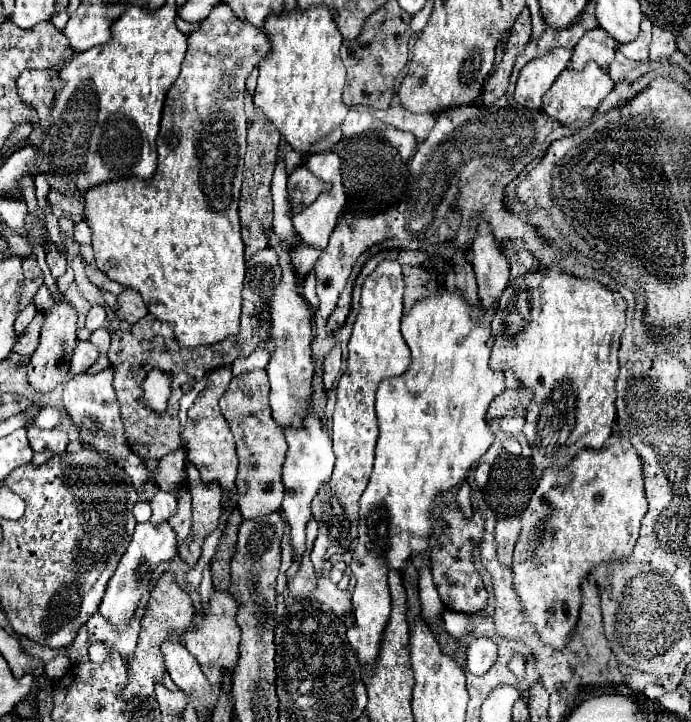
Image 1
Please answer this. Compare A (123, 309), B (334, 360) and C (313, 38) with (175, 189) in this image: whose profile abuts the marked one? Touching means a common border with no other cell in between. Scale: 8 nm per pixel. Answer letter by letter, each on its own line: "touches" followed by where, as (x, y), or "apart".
A: touches (141, 296)
B: apart
C: touches (268, 44)

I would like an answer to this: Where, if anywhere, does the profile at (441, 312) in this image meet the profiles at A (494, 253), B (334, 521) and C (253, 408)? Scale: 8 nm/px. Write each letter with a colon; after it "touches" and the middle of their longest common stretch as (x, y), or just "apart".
A: touches (489, 306)
B: touches (377, 419)
C: apart

